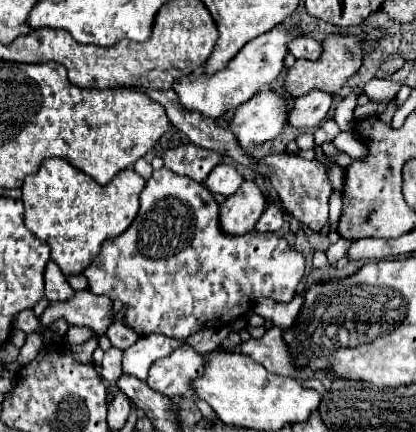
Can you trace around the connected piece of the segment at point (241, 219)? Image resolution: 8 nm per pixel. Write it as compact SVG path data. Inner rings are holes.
M243 181L237 193L229 195L223 205L219 205L219 227L225 235L239 237L255 229L267 201L261 189L253 181Z

